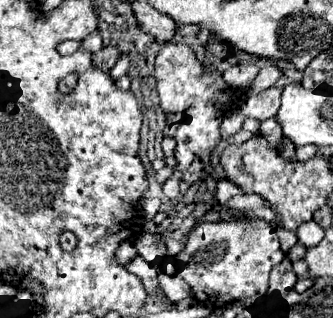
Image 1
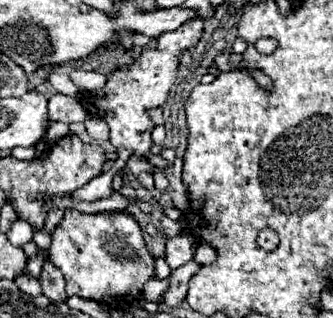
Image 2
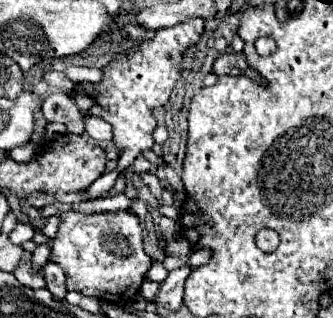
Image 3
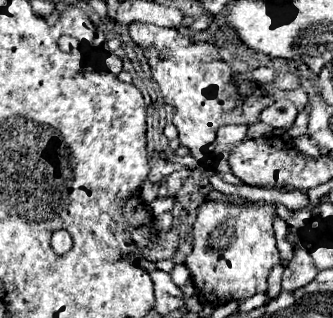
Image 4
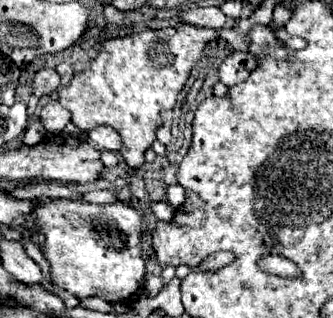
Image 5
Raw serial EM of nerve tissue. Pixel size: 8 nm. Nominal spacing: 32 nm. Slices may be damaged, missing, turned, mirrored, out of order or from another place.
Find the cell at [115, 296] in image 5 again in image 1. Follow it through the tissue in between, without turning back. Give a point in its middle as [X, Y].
[227, 261]

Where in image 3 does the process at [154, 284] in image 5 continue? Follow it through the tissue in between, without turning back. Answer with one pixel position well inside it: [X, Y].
[158, 273]

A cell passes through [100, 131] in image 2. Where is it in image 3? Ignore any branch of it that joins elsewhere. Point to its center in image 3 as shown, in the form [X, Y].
[101, 130]

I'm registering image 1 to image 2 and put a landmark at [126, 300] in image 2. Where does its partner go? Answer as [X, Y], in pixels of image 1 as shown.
[207, 298]

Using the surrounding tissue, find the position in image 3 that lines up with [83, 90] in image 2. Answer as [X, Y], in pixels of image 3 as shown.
[82, 86]

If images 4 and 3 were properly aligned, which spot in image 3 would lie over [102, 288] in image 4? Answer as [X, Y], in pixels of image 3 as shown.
[234, 286]

